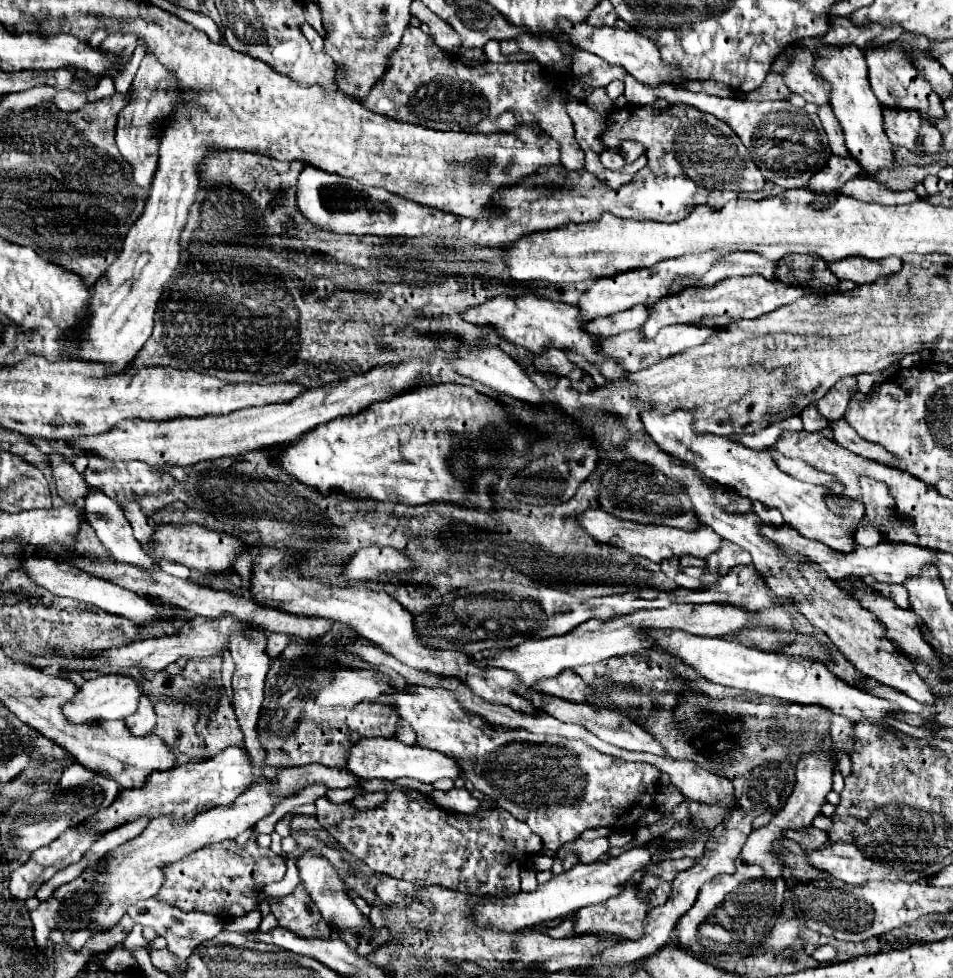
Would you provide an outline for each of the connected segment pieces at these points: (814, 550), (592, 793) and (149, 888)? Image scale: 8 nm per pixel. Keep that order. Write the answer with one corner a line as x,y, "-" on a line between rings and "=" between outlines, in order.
763,525
763,529
759,533
763,537
767,537
769,541
777,543
789,555
809,557
833,581
837,581
845,575
857,575
857,577
873,577
877,581
887,581
887,583
901,583
901,579
905,579
905,575
913,575
913,571
917,571
917,567
921,567
921,563
933,563
933,551
935,551
935,549
929,549
929,547
925,549
925,547
907,545
907,543
879,543
879,545
869,547
869,549
867,547
857,547
849,555
839,555
839,551
833,551
831,547
825,547
823,543
817,543
813,539
797,535
797,531
785,527
785,525
779,525
779,527
=
335,661
331,681
319,689
315,703
351,709
363,701
381,701
395,707
397,715
413,727
419,747
455,759
477,791
495,801
497,807
509,811
515,819
525,821
549,851
557,851
563,843
577,839
585,829
623,829
635,825
659,793
661,773
649,763
621,761
581,741
557,735
489,727
485,719
465,711
455,695
443,687
395,687
377,667
355,667
=
313,763
313,765
305,765
305,767
281,769
275,781
253,783
253,787
249,787
249,791
239,795
233,803
213,807
211,811
205,811
205,813
197,815
195,819
191,819
191,823
173,823
171,819
153,819
139,837
119,845
117,849
113,849
105,855
105,867
97,869
97,873
93,877
93,881
95,881
93,893
97,893
99,899
89,913
89,925
95,925
101,931
113,929
131,905
135,905
141,899
149,899
149,897
157,895
157,891
161,889
161,883
165,879
161,875
161,867
165,863
179,861
185,855
189,855
209,843
217,843
223,839
235,839
239,833
251,829
259,819
267,817
273,811
273,807
277,805
277,801
299,793
301,789
305,789
311,783
325,783
329,789
345,789
345,787
359,785
357,777
353,773
349,773
347,769
329,769
329,767

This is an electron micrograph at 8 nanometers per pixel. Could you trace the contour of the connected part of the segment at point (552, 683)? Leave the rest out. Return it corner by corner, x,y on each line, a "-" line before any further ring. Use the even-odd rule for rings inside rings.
563,671
561,675
557,675
557,679
547,679
545,683
539,683
535,689
545,695
555,695
555,697
561,697
573,703
585,701
583,699
583,679
575,671

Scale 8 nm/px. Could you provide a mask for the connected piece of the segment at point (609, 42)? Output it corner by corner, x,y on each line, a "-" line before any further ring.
557,19
557,23
559,23
559,31
567,35
575,47
589,51
593,55
601,55
601,59
605,59
607,63
621,65
635,79
641,79
643,83
665,83
665,79
673,75
673,67
665,67
665,63
661,63
657,55
657,47
653,47
653,41
645,39
635,29
623,31
615,27
591,27
587,23
571,23
567,19

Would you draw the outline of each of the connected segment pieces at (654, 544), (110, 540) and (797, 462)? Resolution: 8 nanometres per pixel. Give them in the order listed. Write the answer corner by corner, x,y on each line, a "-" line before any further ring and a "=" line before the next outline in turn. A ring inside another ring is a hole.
587,509
583,513
577,513
575,519
599,543
619,547
631,555
645,557
655,563
661,563
663,559
667,559
671,555
677,555
677,557
695,555
695,557
703,559
705,555
711,555
713,551
717,551
717,547
723,541
713,529
709,529
705,525
697,531
683,531
683,529
671,529
671,527
659,527
659,525
639,525
639,523
631,523
631,521
621,521
601,509
=
89,491
85,499
85,513
89,525
95,529
99,541
105,545
115,561
133,563
145,569
155,567
153,559
149,559
149,555
141,551
139,541
133,537
133,529
125,519
121,507
103,491
=
769,447
767,451
771,453
771,457
773,457
773,461
777,463
777,467
781,467
781,471
785,471
785,473
789,473
789,475
801,479
801,481
809,481
809,483
815,483
815,485
823,485
823,487
831,489
833,495
843,495
843,491
841,491
843,485
837,483
835,477
825,475
825,473
821,473
821,471
815,471
813,467
809,467
809,465
803,463
801,459
789,459
789,457
781,455
779,451
775,451
775,447

